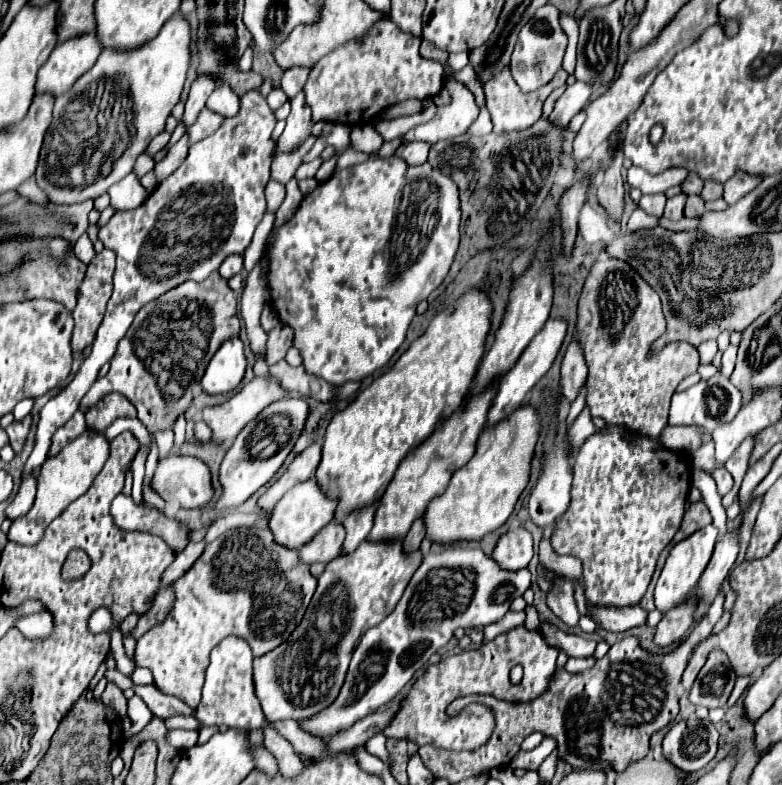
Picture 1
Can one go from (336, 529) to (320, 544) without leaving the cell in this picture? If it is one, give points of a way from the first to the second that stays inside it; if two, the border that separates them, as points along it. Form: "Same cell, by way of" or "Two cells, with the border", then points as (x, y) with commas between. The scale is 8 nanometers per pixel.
Same cell, by way of (325, 535)

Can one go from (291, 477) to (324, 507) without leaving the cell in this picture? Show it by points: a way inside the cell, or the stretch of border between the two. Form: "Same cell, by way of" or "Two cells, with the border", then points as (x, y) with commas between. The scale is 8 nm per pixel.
Two cells, with the border (272, 511), (288, 490), (291, 490), (296, 484), (301, 484), (315, 477)

